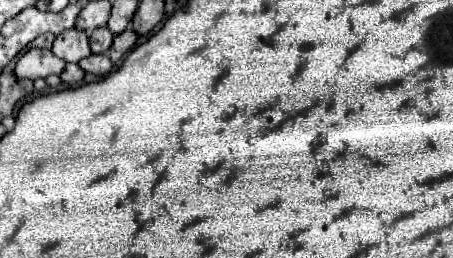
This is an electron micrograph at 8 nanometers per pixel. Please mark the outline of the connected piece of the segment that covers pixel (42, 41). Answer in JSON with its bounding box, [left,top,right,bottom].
[18,34,55,58]

